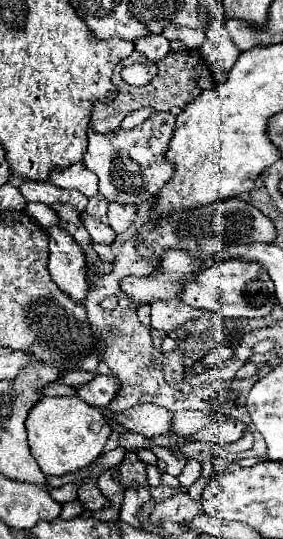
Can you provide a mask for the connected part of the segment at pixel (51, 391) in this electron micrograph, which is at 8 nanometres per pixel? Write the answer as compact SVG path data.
M53 383L53 385L45 385L45 389L41 389L41 395L75 395L75 389Z

